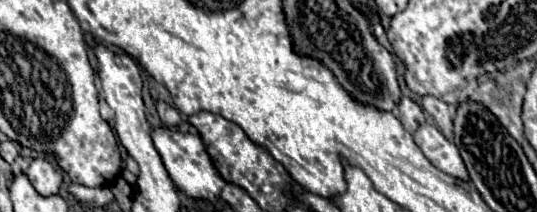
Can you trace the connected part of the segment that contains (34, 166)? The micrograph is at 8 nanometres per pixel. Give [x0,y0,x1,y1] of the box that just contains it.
[28,157,62,195]

